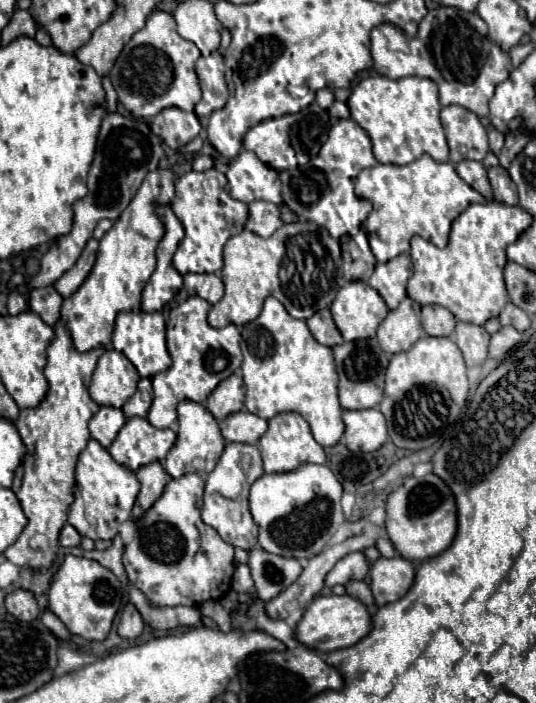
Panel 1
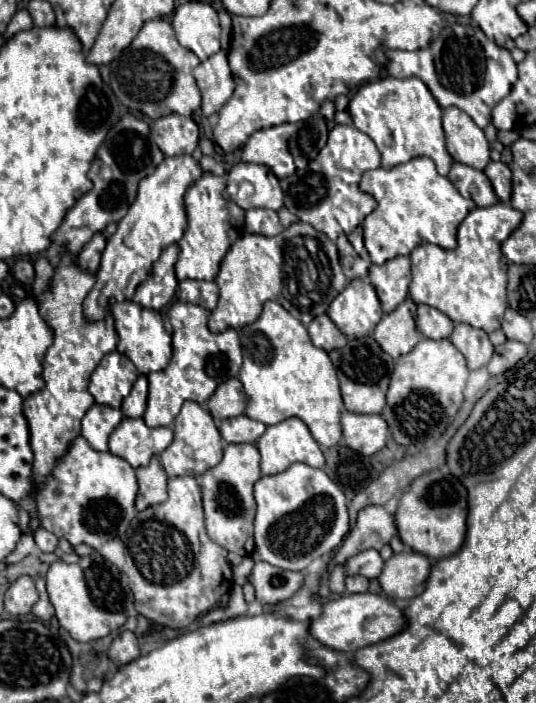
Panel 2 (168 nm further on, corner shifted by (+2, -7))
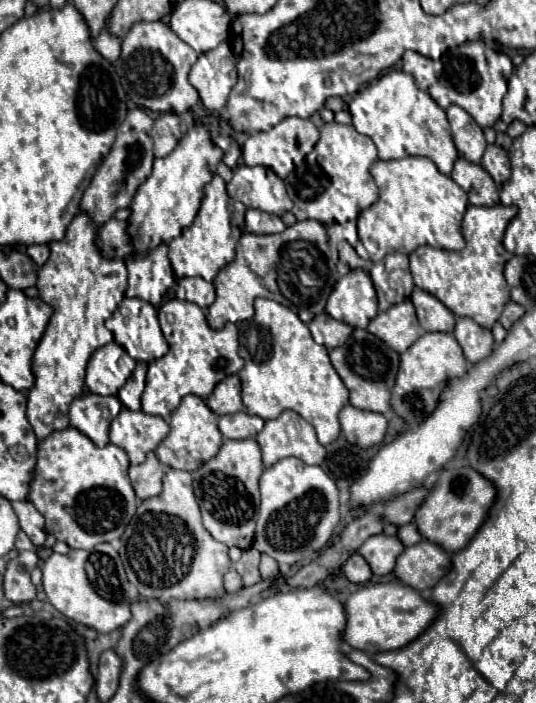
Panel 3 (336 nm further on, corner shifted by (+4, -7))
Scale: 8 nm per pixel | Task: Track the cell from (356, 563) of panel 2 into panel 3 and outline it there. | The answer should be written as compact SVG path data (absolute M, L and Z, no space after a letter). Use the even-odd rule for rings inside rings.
M375 534L363 542L359 548L359 554L365 556L365 560L371 564L373 574L389 574L395 566L397 556L405 550L401 540L397 536L385 536L385 534Z

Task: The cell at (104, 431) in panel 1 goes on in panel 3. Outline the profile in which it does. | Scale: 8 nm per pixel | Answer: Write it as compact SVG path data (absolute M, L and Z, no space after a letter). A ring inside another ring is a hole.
M85 390L81 396L73 398L69 406L69 424L91 438L97 446L109 444L109 424L121 412L121 400L101 398Z

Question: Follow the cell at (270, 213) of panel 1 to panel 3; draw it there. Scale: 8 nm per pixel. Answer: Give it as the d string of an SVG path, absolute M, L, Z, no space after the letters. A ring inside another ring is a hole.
M249 208L245 214L245 228L247 232L253 232L253 234L277 234L285 230L285 224L275 214L267 214L263 210Z

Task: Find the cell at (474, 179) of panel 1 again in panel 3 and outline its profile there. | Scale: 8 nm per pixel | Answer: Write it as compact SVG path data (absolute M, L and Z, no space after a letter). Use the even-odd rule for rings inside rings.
M465 158L455 162L451 178L467 192L469 202L475 206L495 206L499 204L499 188L491 174L481 166Z

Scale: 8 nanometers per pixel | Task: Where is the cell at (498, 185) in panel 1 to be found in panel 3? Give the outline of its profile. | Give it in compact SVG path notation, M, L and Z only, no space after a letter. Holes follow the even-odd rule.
M489 144L481 158L481 166L491 174L491 178L495 180L497 186L501 186L505 180L509 180L511 166L509 166L509 154L505 148L501 148L497 144Z

